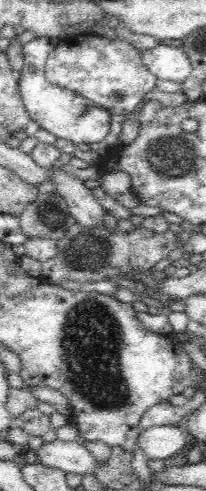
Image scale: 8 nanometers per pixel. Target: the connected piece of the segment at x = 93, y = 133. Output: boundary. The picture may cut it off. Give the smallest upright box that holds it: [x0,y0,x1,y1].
[16,37,111,145]

